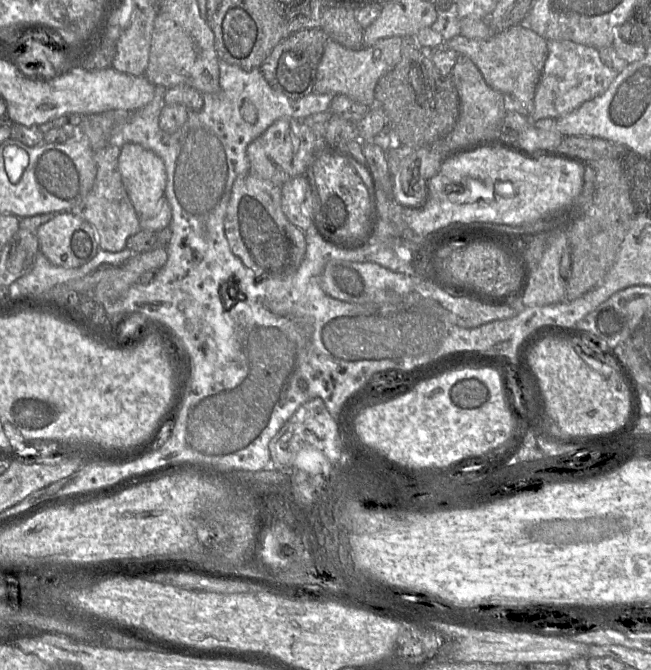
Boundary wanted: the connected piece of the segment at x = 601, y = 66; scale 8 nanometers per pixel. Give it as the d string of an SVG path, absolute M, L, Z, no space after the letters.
M547 40L548 57L545 61L540 81L534 96L534 109L531 120L545 118L558 119L577 109L584 102L603 94L619 72L612 70L600 58L598 49L575 43L570 40Z

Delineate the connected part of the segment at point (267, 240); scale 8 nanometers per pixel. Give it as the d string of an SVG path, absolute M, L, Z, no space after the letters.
M252 171L238 177L233 184L224 230L232 253L255 276L273 279L290 277L306 254L305 231L291 224L285 216L281 205L281 189Z

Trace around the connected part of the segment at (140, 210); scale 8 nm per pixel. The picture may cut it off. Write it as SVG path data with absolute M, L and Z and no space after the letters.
M126 143L120 150L119 171L138 217L148 218L155 214L166 186L162 159L139 144Z

